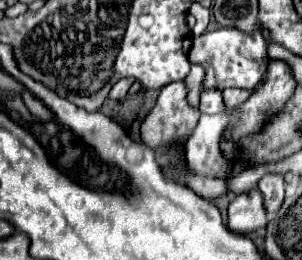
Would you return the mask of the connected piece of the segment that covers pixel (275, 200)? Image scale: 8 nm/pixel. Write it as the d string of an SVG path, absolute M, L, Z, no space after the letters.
M264 175L258 181L258 189L264 197L266 211L270 215L276 213L284 201L284 179L282 179L282 175Z

